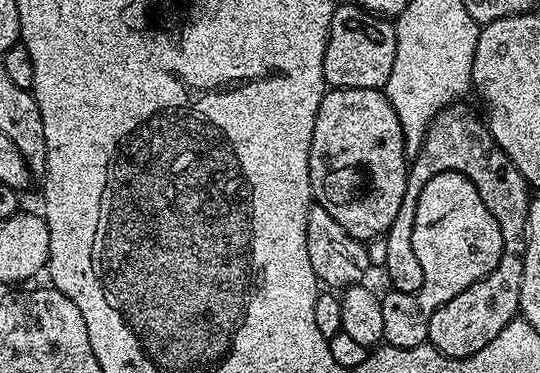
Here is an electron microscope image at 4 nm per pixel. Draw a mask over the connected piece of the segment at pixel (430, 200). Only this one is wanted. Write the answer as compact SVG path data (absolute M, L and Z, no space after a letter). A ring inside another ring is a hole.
M440 172L424 184L420 192L420 200L416 208L416 220L412 224L410 233L410 247L412 252L416 252L416 260L420 260L422 269L422 283L415 294L400 292L391 289L390 294L381 295L382 311L384 312L384 342L387 346L396 348L416 348L423 345L428 339L428 324L436 312L452 296L460 296L472 284L484 280L488 272L500 264L502 253L502 233L500 224L496 224L496 216L488 212L488 207L484 205L484 200L480 200L480 192L476 184L468 176L460 172Z

